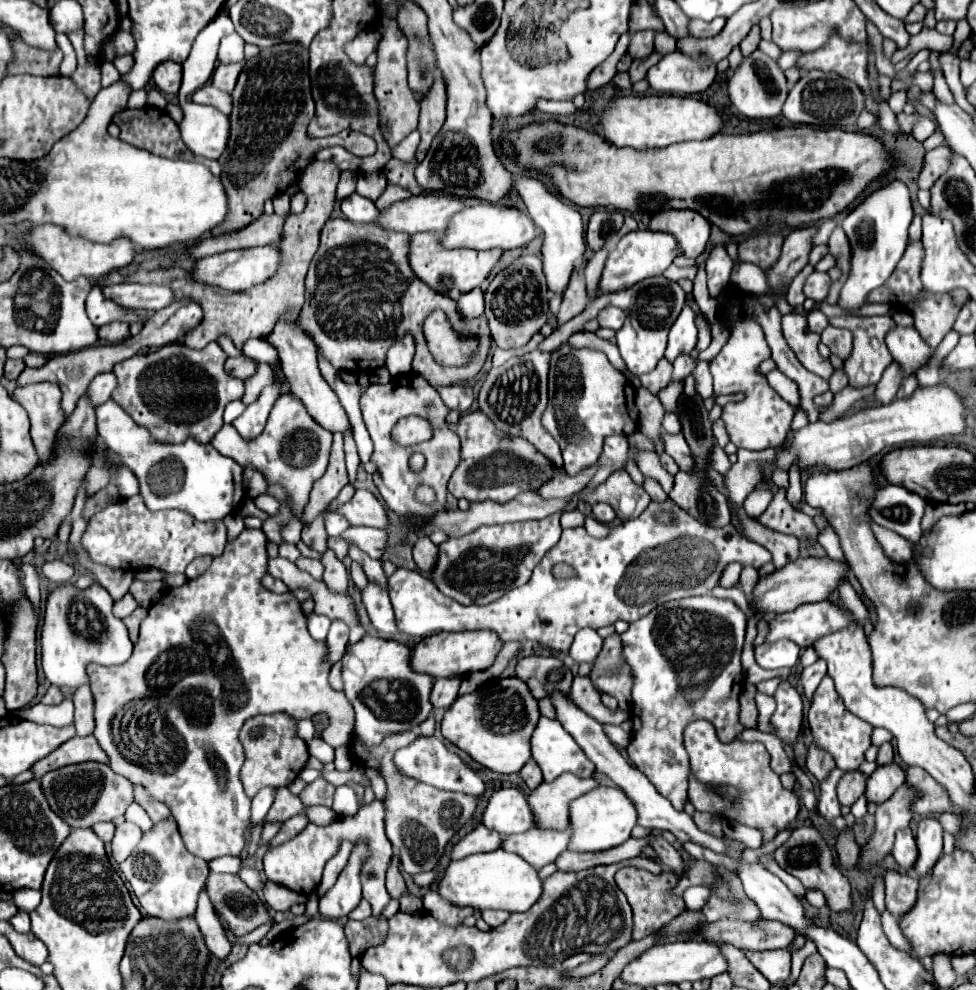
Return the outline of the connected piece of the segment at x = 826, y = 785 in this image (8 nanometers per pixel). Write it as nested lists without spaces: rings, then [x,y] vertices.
[[[834,768],[826,780],[820,782],[820,796],[818,796],[818,812],[820,816],[824,816],[826,820],[834,820],[840,816],[840,804],[836,798],[836,786],[840,782],[844,772],[840,772],[840,768]]]

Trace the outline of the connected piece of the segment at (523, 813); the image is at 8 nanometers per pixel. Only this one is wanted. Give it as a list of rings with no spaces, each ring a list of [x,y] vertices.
[[[506,788],[506,790],[498,790],[492,794],[492,798],[484,810],[482,822],[486,828],[502,832],[502,836],[508,836],[508,834],[520,834],[520,832],[534,828],[536,826],[536,814],[532,812],[526,796],[518,788]]]

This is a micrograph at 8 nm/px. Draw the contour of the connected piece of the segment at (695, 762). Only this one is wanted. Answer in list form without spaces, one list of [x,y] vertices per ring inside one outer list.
[[[694,720],[686,726],[686,750],[694,776],[706,784],[732,784],[742,790],[742,800],[726,814],[746,826],[762,831],[762,845],[775,839],[781,831],[796,820],[800,810],[798,794],[784,790],[780,776],[770,770],[770,754],[758,742],[720,742],[716,730],[708,720]]]

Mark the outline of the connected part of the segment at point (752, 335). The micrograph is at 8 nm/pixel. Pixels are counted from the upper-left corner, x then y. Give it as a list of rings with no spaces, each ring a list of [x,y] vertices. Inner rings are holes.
[[[734,296],[730,302],[724,304],[724,324],[730,328],[730,338],[720,350],[720,354],[710,362],[710,372],[714,376],[714,392],[716,394],[732,394],[732,392],[744,392],[746,398],[738,404],[726,404],[722,412],[722,420],[726,422],[730,440],[738,448],[748,450],[766,450],[766,448],[780,448],[784,444],[786,434],[790,430],[790,422],[794,418],[794,408],[782,400],[774,388],[756,372],[758,364],[766,358],[770,358],[770,348],[764,340],[764,332],[760,324],[740,312],[744,296]]]

